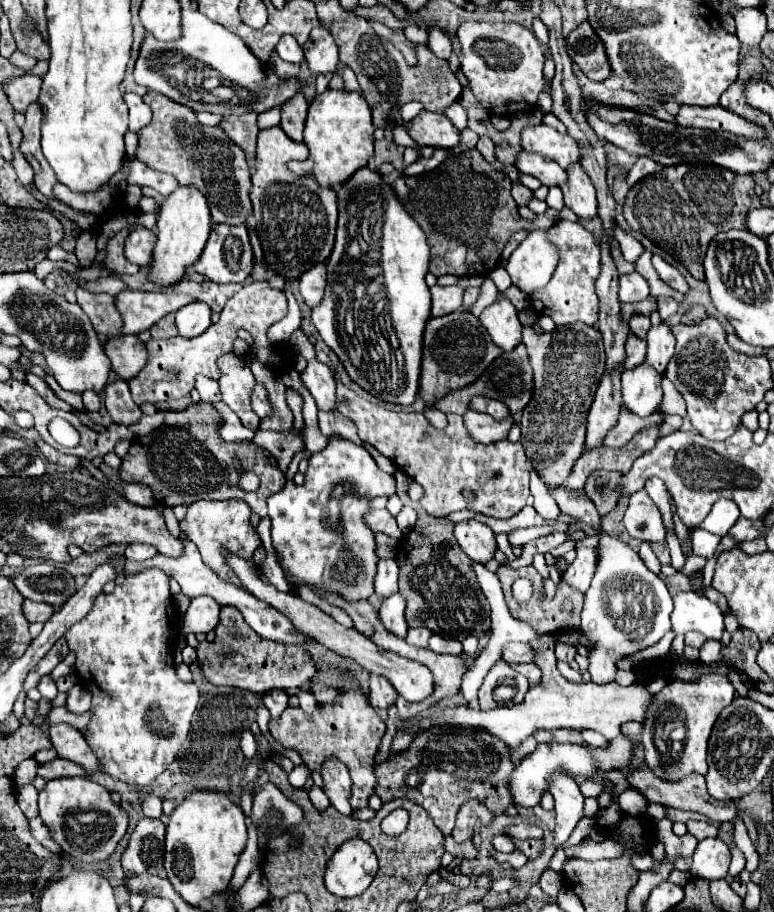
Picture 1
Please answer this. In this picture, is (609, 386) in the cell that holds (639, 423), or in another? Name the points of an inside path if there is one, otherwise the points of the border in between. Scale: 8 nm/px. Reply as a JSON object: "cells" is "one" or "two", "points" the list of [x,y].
{"cells":"two","points":[[604,447],[604,439],[606,439],[607,434],[616,426],[623,406]]}

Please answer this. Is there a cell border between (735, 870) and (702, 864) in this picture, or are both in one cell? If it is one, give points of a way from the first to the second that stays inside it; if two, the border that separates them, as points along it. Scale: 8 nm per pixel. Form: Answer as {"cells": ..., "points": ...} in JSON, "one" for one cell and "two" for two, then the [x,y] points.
{"cells":"two","points":[[728,844],[731,852],[731,863],[729,866],[728,874]]}

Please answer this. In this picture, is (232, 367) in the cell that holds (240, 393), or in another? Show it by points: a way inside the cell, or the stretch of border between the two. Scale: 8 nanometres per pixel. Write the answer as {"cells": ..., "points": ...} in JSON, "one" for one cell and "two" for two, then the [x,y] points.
{"cells":"one","points":[[236,380]]}

